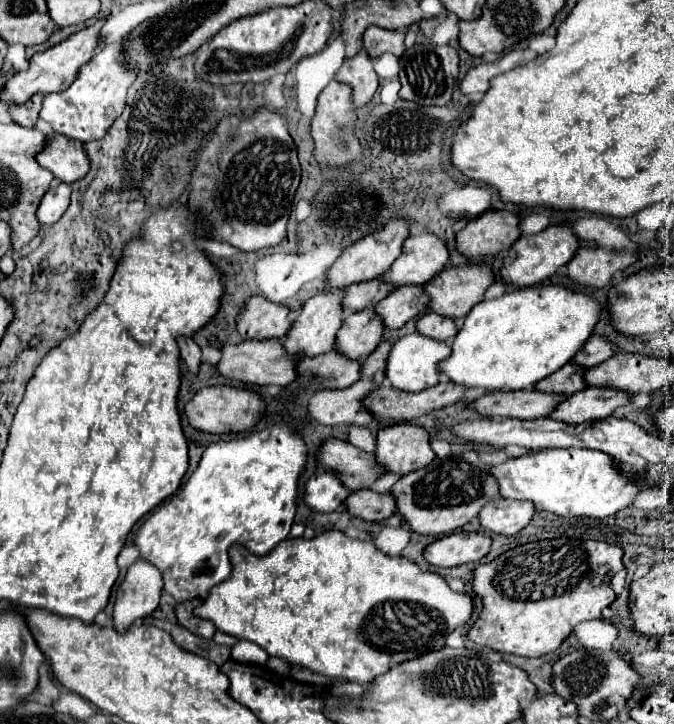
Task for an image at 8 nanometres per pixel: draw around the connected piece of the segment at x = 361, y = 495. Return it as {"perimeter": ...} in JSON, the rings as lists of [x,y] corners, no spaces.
{"perimeter":[[[360,489],[350,493],[344,505],[350,515],[360,517],[364,521],[382,521],[396,511],[392,495],[378,495],[370,489]]]}

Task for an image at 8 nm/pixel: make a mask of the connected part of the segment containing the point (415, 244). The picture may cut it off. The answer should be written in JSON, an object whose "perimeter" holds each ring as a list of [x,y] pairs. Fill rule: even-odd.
{"perimeter":[[[410,235],[404,243],[402,255],[380,277],[380,281],[392,285],[392,289],[404,285],[422,285],[426,279],[432,279],[436,273],[440,273],[446,261],[448,251],[444,247],[444,241],[440,241],[436,235]]]}

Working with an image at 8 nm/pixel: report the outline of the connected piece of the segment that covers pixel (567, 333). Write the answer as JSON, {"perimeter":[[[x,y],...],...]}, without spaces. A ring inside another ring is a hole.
{"perimeter":[[[550,285],[550,287],[528,287],[528,289],[510,291],[510,293],[504,293],[502,297],[492,299],[492,301],[484,299],[484,301],[480,301],[480,303],[468,313],[468,317],[464,319],[460,331],[456,333],[456,337],[454,337],[454,341],[452,341],[452,347],[450,347],[452,353],[440,363],[440,373],[446,375],[448,381],[452,381],[452,383],[456,383],[456,385],[482,387],[482,389],[486,389],[486,391],[520,391],[520,389],[532,389],[532,385],[536,385],[540,379],[548,377],[550,373],[558,371],[562,365],[566,365],[566,363],[576,355],[576,351],[582,349],[582,345],[586,343],[586,339],[592,335],[592,329],[594,329],[594,325],[598,323],[598,317],[600,317],[600,305],[598,305],[594,299],[586,297],[584,293],[576,293],[576,291],[570,291],[570,289],[566,289],[566,287],[554,287],[554,285]]]}

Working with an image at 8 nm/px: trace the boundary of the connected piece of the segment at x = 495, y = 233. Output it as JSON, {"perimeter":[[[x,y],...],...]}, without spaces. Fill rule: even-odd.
{"perimeter":[[[486,211],[456,233],[456,249],[468,259],[494,257],[518,237],[520,219],[508,211]]]}

